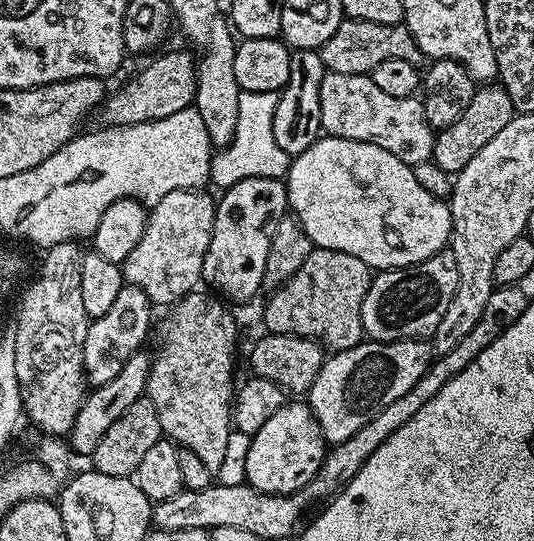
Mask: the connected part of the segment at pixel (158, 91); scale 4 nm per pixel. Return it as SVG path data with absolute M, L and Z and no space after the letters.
M190 50L187 51L156 54L156 59L148 67L141 68L120 91L115 91L112 95L110 92L101 107L101 112L107 118L106 122L112 127L128 127L145 121L157 121L192 106L195 102L197 59Z

